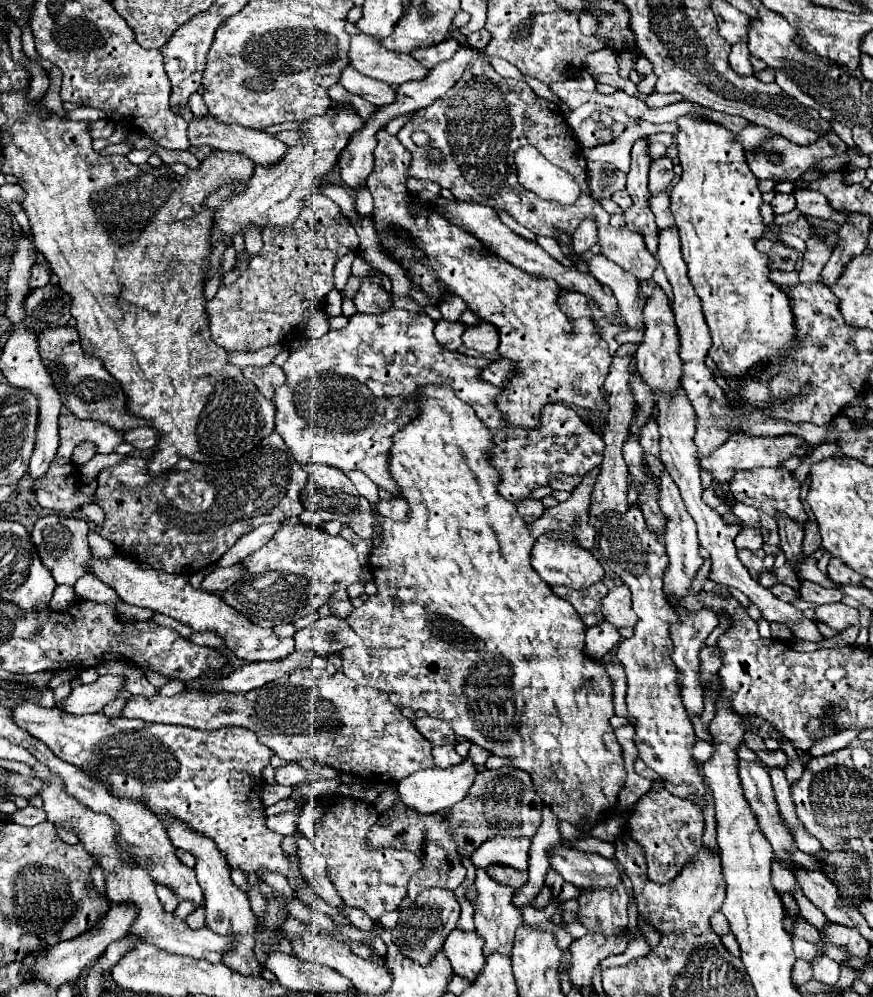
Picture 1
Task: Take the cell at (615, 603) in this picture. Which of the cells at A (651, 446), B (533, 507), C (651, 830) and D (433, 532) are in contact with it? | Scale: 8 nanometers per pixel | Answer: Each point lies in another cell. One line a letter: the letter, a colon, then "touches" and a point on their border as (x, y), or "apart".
A: apart
B: apart
C: apart
D: apart

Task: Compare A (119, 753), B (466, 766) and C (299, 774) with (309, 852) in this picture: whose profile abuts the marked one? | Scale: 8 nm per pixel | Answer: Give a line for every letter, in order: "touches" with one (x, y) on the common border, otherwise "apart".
A: touches (300, 868)
B: apart
C: apart

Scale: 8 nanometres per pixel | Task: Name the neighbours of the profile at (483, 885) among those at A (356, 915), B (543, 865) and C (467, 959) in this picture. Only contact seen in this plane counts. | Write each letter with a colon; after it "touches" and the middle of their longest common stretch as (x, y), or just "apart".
A: apart
B: touches (511, 901)
C: touches (482, 942)

